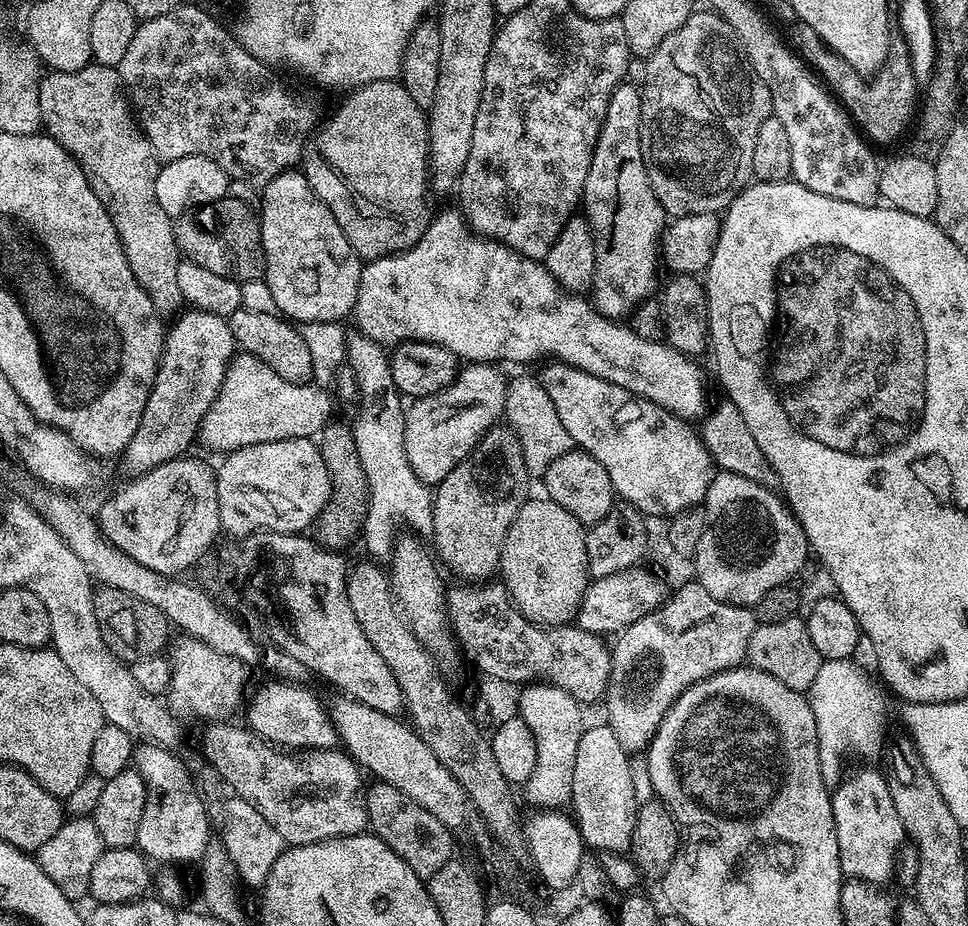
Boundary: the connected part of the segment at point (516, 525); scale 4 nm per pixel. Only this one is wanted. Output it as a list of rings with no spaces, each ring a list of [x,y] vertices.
[[[547,498],[525,500],[502,542],[498,576],[507,588],[512,603],[526,619],[541,626],[564,626],[575,621],[584,591],[590,583],[585,535],[585,525],[580,524],[570,510],[562,510],[558,502]]]

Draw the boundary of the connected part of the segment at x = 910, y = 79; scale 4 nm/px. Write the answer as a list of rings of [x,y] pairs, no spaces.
[[[799,22],[793,25],[790,44],[796,55],[827,85],[844,111],[852,117],[857,129],[869,141],[877,140],[880,144],[892,144],[907,128],[909,131],[918,112],[918,96],[916,100],[918,83],[912,73],[911,56],[904,39],[893,39],[891,46],[888,47],[887,63],[875,78],[867,80],[853,70],[845,60],[841,60],[840,55],[824,43],[823,38],[814,34],[814,30],[810,30],[810,26]]]

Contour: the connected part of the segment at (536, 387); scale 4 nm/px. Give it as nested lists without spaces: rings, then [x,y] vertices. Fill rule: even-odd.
[[[535,375],[508,380],[503,419],[507,427],[516,431],[529,477],[543,478],[556,458],[562,458],[562,454],[573,451],[574,445],[570,434],[566,434],[566,426],[562,426],[558,410],[554,410],[554,402],[550,402],[550,394],[546,394],[546,390]]]

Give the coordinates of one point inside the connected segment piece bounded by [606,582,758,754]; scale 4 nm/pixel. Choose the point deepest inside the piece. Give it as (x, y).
(691, 635)

